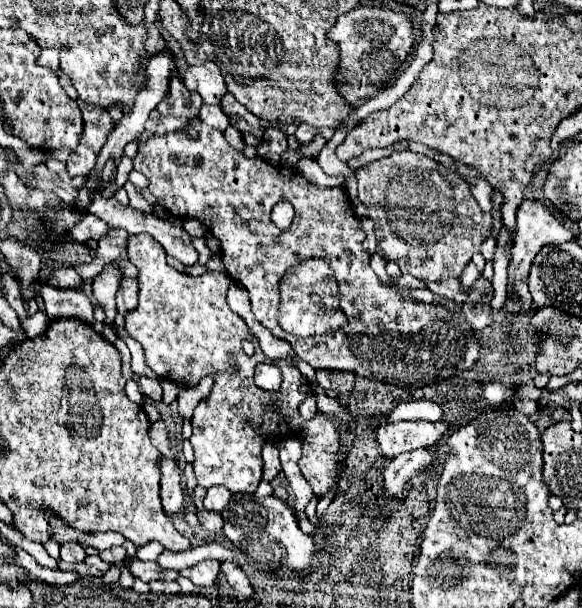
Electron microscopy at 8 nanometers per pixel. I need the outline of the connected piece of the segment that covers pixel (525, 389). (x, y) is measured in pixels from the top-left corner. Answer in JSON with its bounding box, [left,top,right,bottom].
[516,381,542,401]

